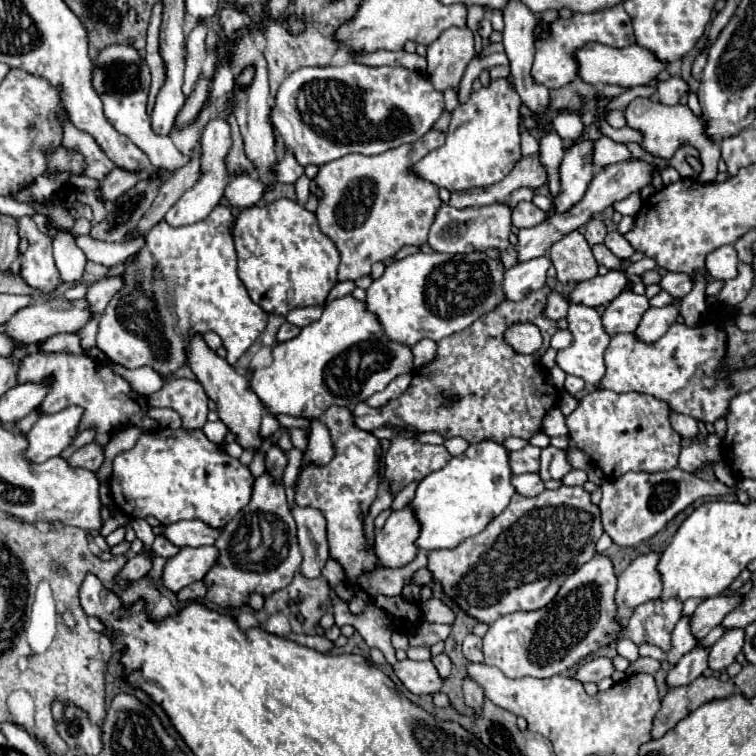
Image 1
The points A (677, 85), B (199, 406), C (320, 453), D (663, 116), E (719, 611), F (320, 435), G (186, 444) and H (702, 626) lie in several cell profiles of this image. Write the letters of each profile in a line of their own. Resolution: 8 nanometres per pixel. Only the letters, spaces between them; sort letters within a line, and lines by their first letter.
A
B
C F
D
E H
G

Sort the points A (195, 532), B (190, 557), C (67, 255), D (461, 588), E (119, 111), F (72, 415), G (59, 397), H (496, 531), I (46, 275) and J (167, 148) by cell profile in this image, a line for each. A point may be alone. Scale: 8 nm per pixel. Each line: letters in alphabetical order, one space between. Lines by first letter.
A
B
C
D H
E J
F
G
I

